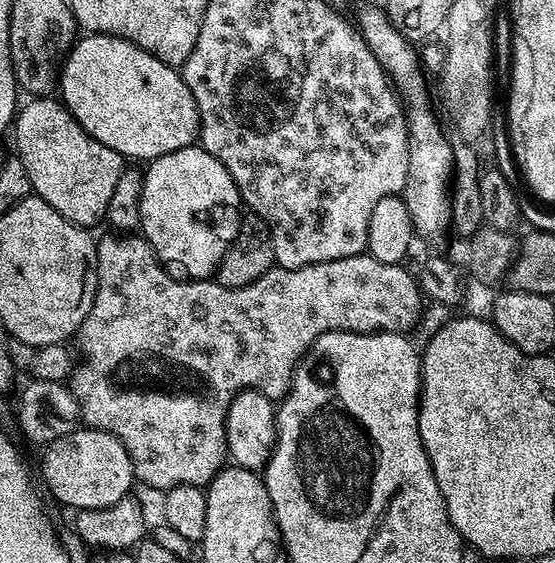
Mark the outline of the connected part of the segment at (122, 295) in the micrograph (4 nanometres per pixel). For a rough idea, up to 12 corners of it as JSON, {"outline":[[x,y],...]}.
{"outline":[[97,241],[68,378],[138,482],[208,486],[231,399],[319,335],[403,333],[368,252],[238,289]]}

